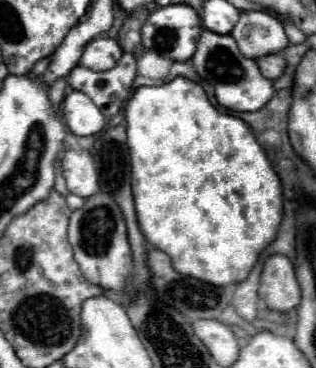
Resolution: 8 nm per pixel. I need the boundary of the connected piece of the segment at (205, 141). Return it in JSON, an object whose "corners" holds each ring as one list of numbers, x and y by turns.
{"corners":[[173,78,171,82,163,86,143,86,139,88,133,98,127,102,125,108,125,120,127,120,127,136,129,136,129,156,131,156,131,188,133,188,133,198,135,198,135,212,137,212,137,222,139,228,145,236,145,240,163,250,171,262,173,268,185,276,197,278,201,282,213,284,213,286,231,286,231,284,241,284,253,266,259,262,261,252,275,242,277,230,281,226,281,182,279,176,275,174,265,150,257,142,257,138,249,132,249,126,235,116,229,114,219,114,217,108,207,100,205,90,187,80,187,78]]}

